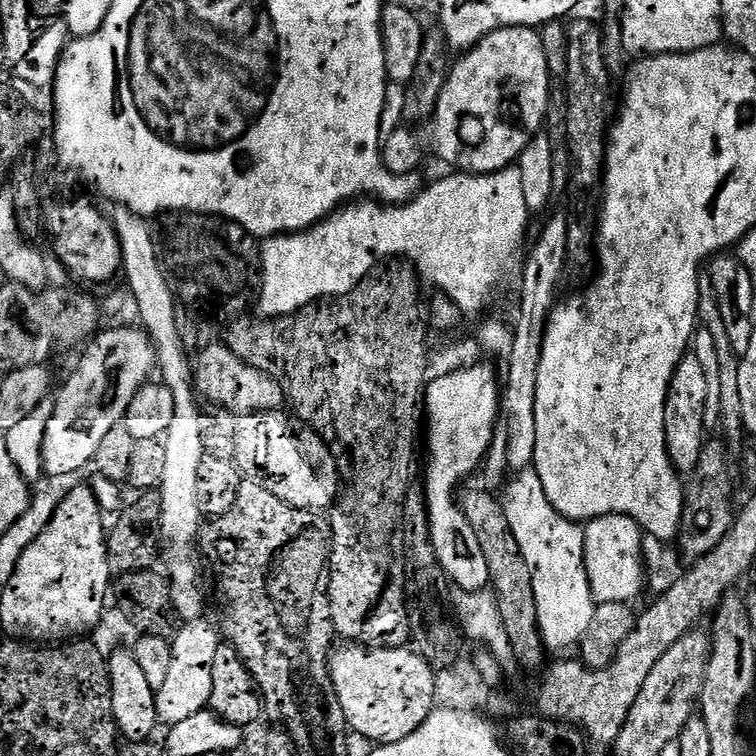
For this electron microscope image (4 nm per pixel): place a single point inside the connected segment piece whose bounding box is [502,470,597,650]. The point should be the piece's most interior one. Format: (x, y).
(554, 546)

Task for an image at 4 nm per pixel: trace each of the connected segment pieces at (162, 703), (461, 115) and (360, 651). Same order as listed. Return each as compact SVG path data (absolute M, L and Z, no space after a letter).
M188 622L183 625L184 629L180 633L175 633L176 640L171 641L172 661L170 671L166 677L166 682L161 688L156 689L156 715L161 721L165 720L165 725L171 726L182 722L186 718L191 718L193 714L205 711L208 708L210 698L210 666L214 666L214 653L222 642L221 637L205 622Z
M499 28L496 32L491 32L489 36L480 39L480 43L475 48L469 48L463 53L460 61L451 65L447 74L447 80L441 91L440 100L433 111L430 119L432 126L432 148L448 164L457 164L459 171L464 174L483 174L486 172L501 172L503 168L513 163L522 149L522 141L527 142L534 139L545 127L546 124L546 101L549 97L549 75L546 62L546 54L543 53L540 32L531 28Z
M340 646L333 651L331 658L332 681L338 694L338 702L348 719L348 727L353 733L373 740L373 745L393 744L402 742L402 738L410 738L422 722L437 707L435 702L436 672L411 647L403 648L373 648L371 650L359 646Z

